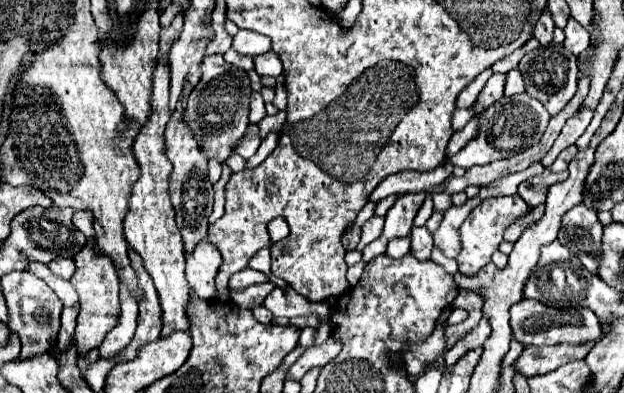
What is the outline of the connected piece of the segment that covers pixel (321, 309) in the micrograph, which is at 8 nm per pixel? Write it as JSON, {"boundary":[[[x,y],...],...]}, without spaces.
{"boundary":[[[276,287],[264,301],[264,307],[274,313],[274,317],[298,317],[298,315],[312,315],[316,313],[320,319],[330,315],[330,305],[326,301],[322,303],[310,303],[306,297],[300,297],[292,287],[280,289]]]}

